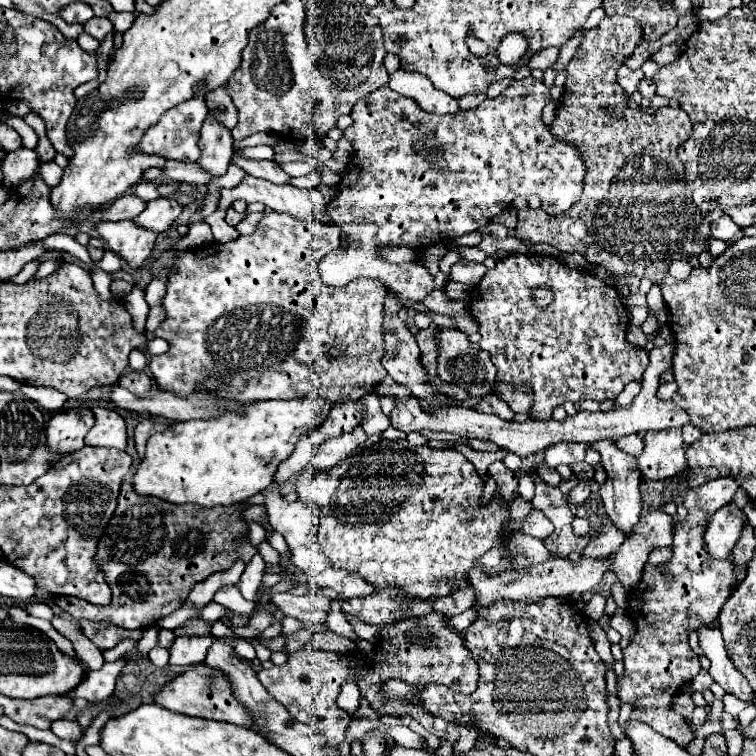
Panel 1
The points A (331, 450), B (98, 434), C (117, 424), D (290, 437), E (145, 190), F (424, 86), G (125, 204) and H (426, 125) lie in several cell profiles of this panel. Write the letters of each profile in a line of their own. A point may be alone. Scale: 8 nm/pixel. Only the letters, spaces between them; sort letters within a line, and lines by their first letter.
A
B C
D
E
F
G
H

